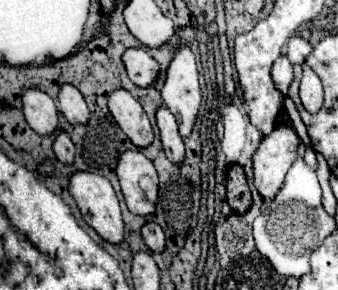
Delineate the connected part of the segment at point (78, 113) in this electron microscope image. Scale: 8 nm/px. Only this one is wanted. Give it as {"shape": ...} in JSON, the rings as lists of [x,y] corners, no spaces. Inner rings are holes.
{"shape":[[[64,84],[58,94],[58,106],[70,124],[86,124],[90,118],[84,96],[72,84]]]}

